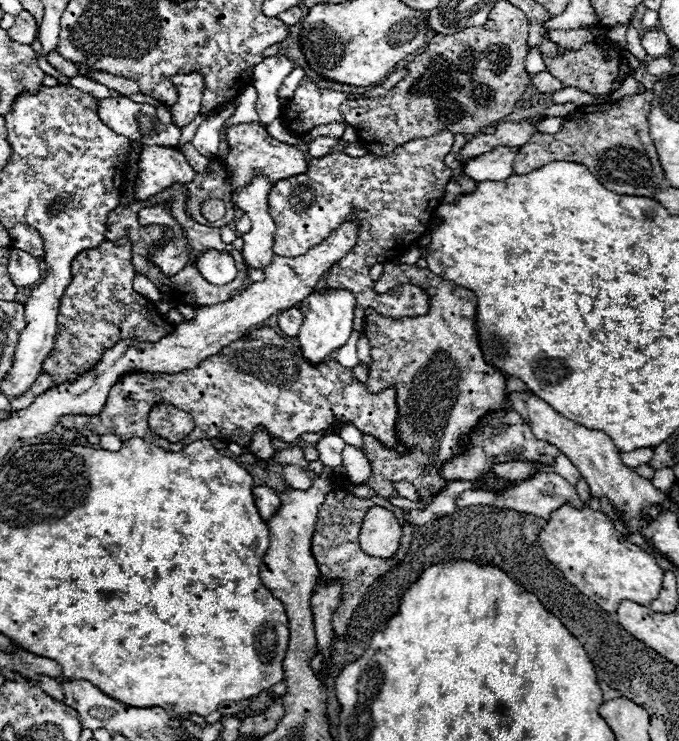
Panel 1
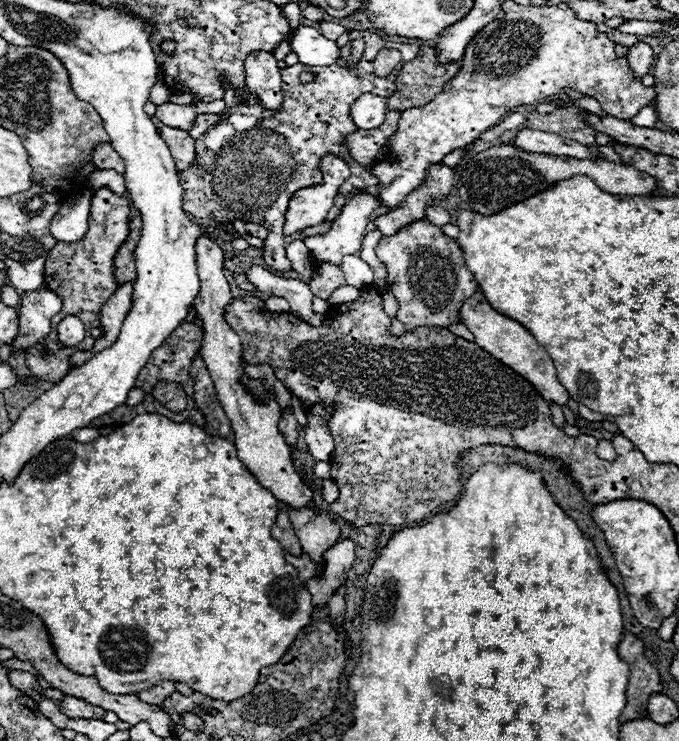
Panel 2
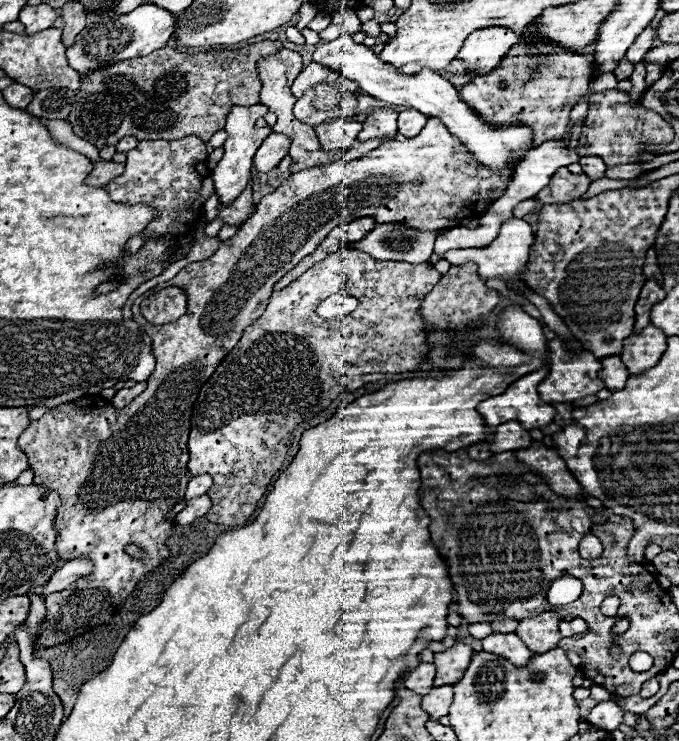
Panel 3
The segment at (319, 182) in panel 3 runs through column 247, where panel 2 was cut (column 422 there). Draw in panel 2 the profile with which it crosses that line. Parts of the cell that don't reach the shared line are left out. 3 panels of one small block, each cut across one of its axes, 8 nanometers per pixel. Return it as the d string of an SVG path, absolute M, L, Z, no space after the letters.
M426 218L412 226L404 226L396 236L382 238L376 256L386 266L386 284L400 306L396 320L400 320L408 332L420 326L450 328L458 324L462 302L478 290L474 274L464 264L460 246Z

